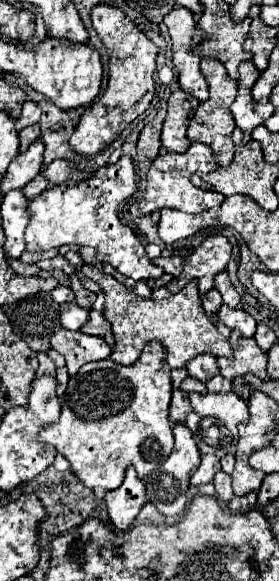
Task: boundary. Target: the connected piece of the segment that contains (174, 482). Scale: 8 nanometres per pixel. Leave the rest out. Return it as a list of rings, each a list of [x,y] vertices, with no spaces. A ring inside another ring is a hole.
[[[182,422],[174,424],[174,440],[176,440],[174,450],[172,450],[172,454],[168,456],[168,460],[160,468],[160,472],[164,472],[168,476],[166,478],[148,478],[148,484],[146,484],[150,502],[164,516],[176,516],[176,514],[184,512],[184,508],[186,508],[186,490],[190,486],[190,476],[194,474],[194,468],[198,468],[198,464],[200,464],[200,452],[196,448],[194,438],[192,438],[190,430],[186,428],[186,424],[182,424]]]

